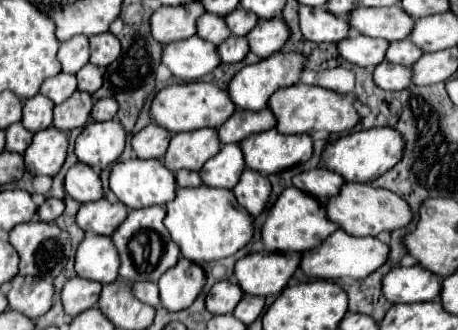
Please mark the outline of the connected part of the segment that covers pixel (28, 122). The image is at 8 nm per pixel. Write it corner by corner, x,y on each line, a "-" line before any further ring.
40,93
26,99
24,113
22,113
22,125
32,133
48,129
52,125
52,109
54,109
54,103

